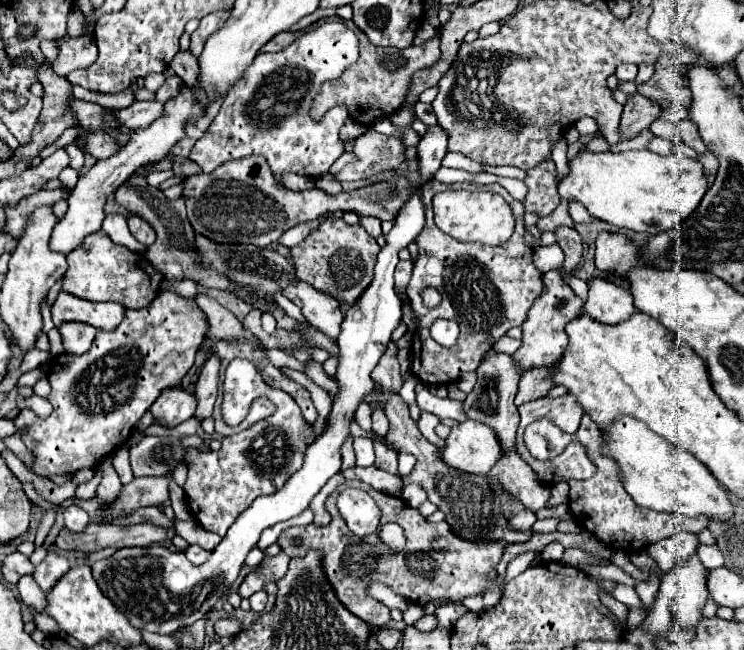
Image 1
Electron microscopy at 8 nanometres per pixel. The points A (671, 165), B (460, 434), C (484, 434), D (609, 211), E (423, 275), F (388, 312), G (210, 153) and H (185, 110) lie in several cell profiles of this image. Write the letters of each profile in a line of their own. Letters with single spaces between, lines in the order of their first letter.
A D
B C
E
F
G
H

